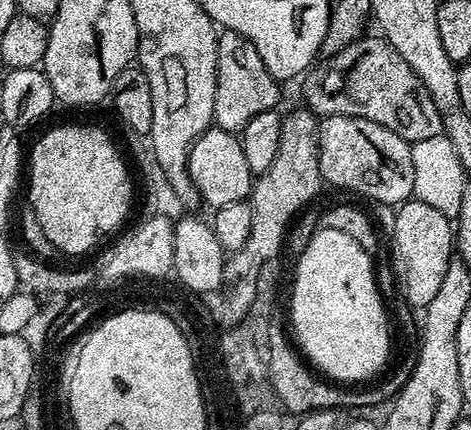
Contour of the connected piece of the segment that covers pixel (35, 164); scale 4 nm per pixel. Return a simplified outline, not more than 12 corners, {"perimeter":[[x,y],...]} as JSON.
{"perimeter":[[80,123],[32,147],[30,210],[84,255],[128,215],[112,139]]}

